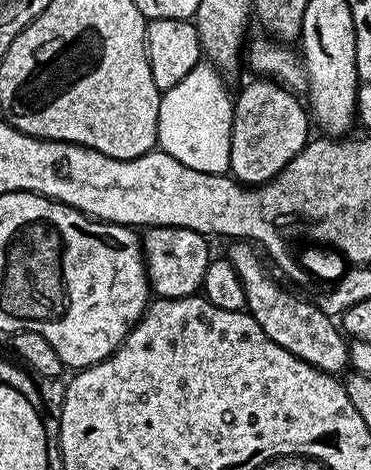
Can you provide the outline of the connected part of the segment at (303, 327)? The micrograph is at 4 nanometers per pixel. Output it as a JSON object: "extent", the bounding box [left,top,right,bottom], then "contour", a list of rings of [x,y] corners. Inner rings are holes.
{"extent":[226,238,349,374],"contour":[[[240,238],[229,244],[232,245],[226,252],[226,258],[230,266],[234,266],[242,282],[246,310],[252,315],[254,322],[262,326],[264,333],[275,344],[282,346],[282,350],[294,354],[294,358],[306,362],[318,372],[340,374],[343,368],[347,369],[349,341],[338,327],[337,321],[327,316],[317,303],[310,304],[282,288],[268,273],[269,265],[260,261],[261,253],[247,239]]]}

